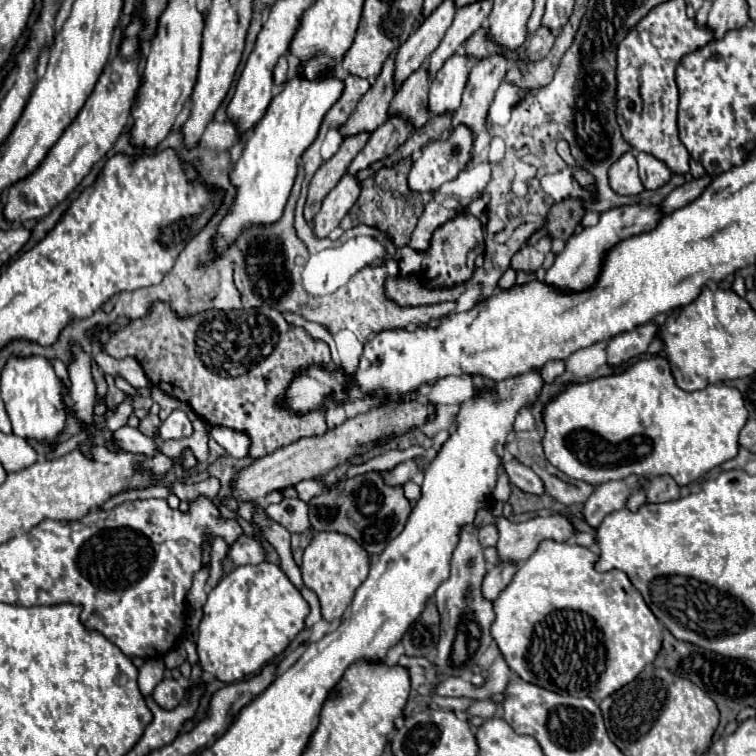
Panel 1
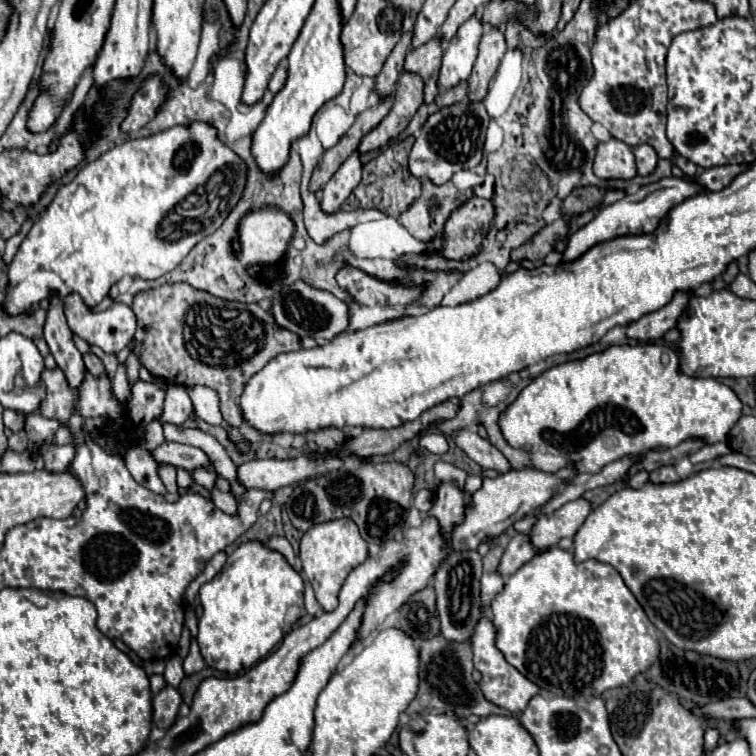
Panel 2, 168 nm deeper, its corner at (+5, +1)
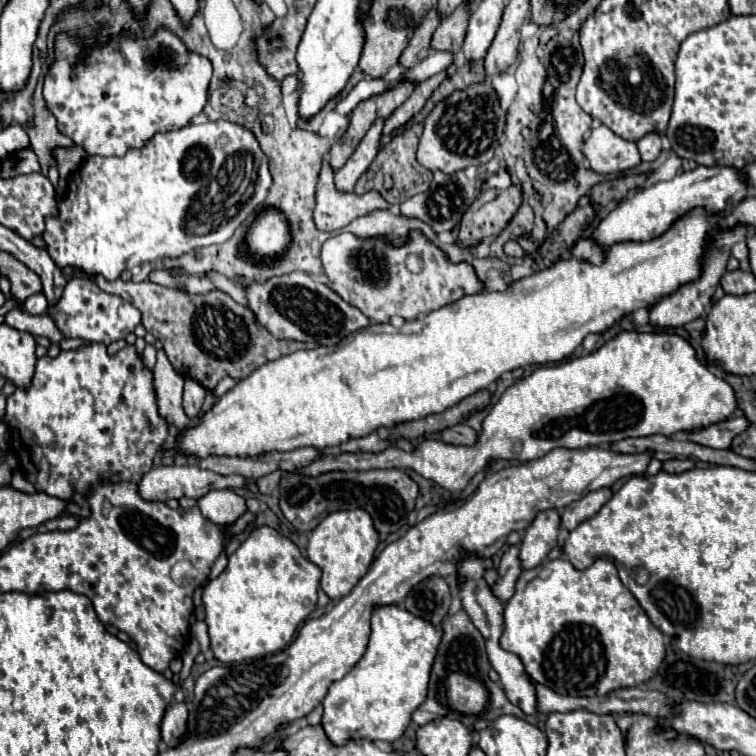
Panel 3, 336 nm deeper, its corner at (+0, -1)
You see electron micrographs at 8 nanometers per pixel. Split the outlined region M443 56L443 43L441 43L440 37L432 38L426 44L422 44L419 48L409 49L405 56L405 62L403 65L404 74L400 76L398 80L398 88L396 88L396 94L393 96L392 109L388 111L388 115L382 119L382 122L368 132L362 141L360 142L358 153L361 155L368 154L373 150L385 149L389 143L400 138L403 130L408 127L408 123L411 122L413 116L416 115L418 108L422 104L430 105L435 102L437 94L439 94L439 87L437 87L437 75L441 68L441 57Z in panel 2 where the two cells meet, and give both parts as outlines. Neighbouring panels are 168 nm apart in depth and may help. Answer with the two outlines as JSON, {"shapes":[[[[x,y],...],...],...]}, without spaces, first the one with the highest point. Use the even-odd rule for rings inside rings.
{"shapes":[[[[440,37],[432,38],[419,48],[409,49],[403,65],[404,72],[411,72],[421,78],[424,83],[423,103],[430,105],[435,102],[439,87],[437,87],[437,75],[441,68],[443,56],[443,43]]],[[[404,72],[398,80],[398,88],[393,96],[392,109],[382,122],[368,132],[360,142],[358,153],[368,154],[373,150],[385,149],[389,143],[400,138],[403,130],[408,127],[418,108],[423,104],[424,83],[418,75]]]]}

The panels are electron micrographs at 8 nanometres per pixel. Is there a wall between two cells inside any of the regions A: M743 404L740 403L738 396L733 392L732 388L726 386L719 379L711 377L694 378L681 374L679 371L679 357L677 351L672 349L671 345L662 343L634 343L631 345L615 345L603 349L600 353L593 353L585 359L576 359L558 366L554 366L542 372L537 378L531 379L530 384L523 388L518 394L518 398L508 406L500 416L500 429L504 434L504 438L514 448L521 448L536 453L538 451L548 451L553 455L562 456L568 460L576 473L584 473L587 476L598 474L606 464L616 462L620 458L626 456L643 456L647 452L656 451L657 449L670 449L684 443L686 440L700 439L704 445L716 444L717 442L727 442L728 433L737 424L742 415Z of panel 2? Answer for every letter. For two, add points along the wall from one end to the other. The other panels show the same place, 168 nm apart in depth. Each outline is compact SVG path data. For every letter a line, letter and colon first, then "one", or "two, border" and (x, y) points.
A: one

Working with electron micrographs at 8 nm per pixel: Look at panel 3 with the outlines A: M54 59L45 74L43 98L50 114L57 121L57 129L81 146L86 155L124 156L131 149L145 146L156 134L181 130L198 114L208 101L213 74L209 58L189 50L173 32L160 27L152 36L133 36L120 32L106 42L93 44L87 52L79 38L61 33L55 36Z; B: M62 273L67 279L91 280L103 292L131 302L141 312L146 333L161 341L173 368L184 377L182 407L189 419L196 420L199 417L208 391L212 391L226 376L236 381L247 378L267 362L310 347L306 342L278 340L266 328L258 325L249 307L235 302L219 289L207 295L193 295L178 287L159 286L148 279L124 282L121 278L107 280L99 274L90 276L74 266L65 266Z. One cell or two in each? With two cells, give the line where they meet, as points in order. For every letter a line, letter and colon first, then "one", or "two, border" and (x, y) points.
A: one
B: two, border (184, 378), (192, 377), (207, 391)

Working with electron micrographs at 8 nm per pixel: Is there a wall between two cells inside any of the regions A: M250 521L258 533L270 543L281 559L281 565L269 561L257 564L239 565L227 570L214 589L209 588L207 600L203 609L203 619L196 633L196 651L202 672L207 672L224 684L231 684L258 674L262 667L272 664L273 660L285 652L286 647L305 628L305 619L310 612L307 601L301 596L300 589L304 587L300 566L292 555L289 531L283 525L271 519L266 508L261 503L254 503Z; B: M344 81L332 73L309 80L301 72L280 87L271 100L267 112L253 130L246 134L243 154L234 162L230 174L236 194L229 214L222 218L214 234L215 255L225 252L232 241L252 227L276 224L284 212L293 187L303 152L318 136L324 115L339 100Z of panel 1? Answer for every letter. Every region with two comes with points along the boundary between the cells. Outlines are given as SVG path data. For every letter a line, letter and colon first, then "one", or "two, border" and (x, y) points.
A: two, border (280, 565), (286, 576), (299, 589)
B: one

